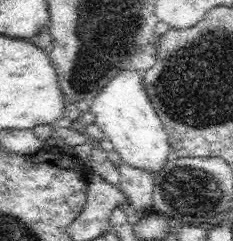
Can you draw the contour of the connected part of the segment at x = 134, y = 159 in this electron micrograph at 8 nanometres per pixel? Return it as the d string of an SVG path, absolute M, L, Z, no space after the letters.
M131 66L108 81L90 101L90 106L90 111L95 114L95 123L105 133L105 138L112 142L113 150L119 152L121 163L155 174L173 156L168 133L152 107L138 69Z

